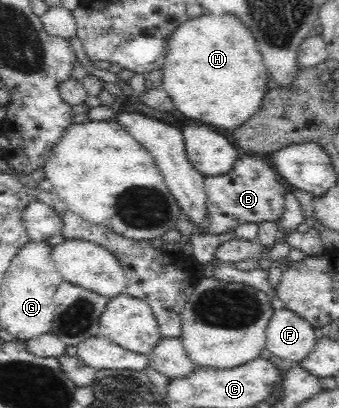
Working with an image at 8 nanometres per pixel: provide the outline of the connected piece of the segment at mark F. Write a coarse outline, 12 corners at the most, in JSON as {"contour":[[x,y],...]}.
{"contour":[[278,309],[266,348],[296,364],[314,348],[316,327]]}

